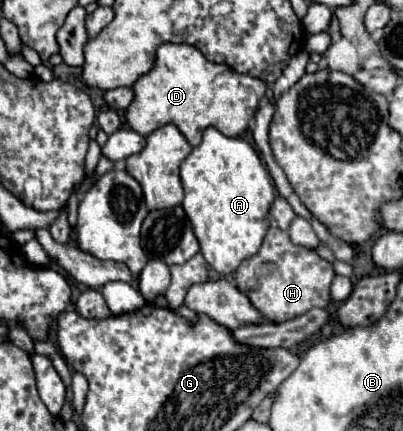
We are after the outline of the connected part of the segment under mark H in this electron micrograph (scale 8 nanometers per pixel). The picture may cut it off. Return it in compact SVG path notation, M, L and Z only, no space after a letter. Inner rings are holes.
M270 228L260 252L240 264L236 286L270 322L286 322L306 314L314 306L324 308L330 302L330 282L334 276L330 262L322 260L314 250L292 244L288 232Z

